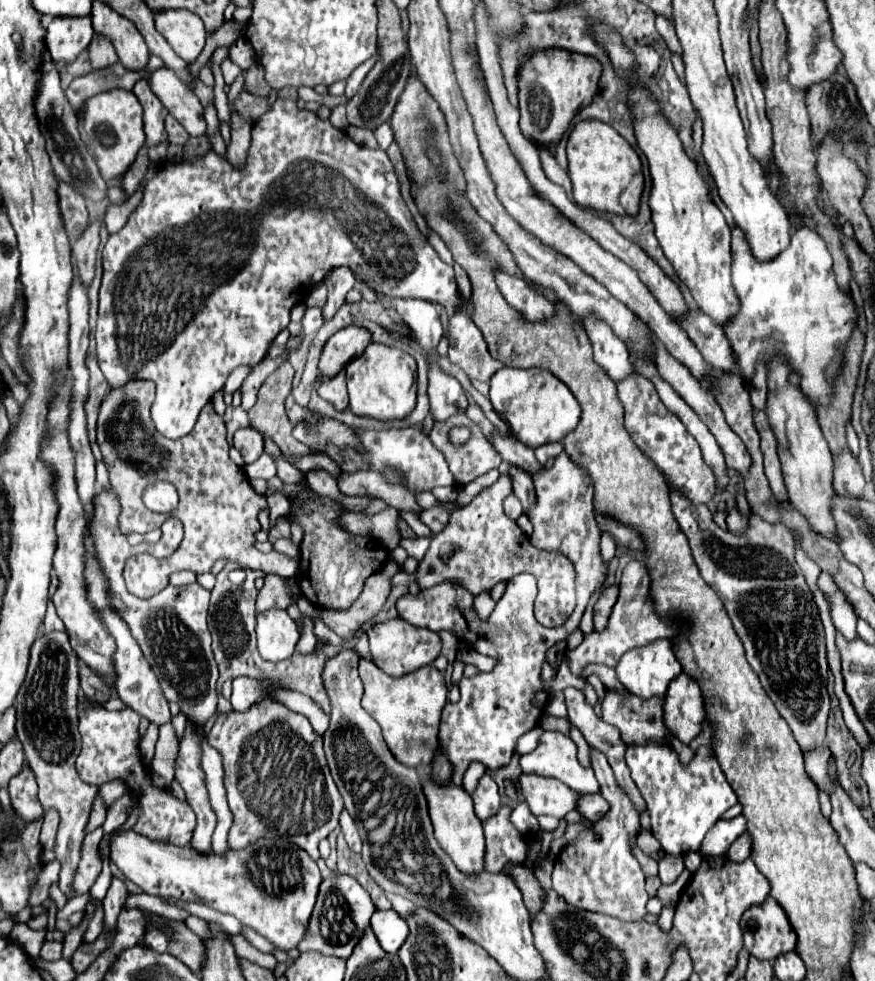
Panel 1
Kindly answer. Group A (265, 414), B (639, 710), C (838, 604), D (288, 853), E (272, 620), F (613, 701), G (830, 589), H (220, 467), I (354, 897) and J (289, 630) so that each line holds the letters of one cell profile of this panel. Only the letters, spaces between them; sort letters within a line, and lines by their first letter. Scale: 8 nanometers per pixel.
A
B F
C G
D
E J
H
I

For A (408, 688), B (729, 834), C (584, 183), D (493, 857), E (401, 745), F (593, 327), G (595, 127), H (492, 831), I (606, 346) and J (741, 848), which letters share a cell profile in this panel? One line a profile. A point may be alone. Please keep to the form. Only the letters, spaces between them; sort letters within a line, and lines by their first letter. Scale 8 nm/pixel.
A E
B
C G
D H
F I
J

